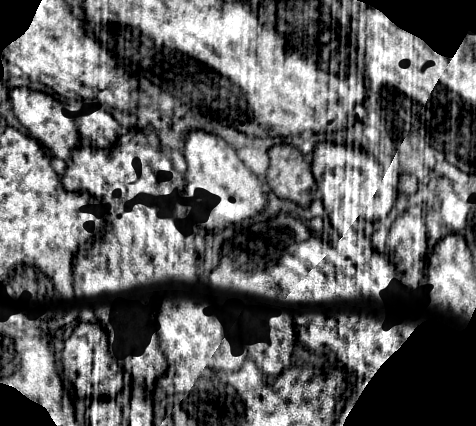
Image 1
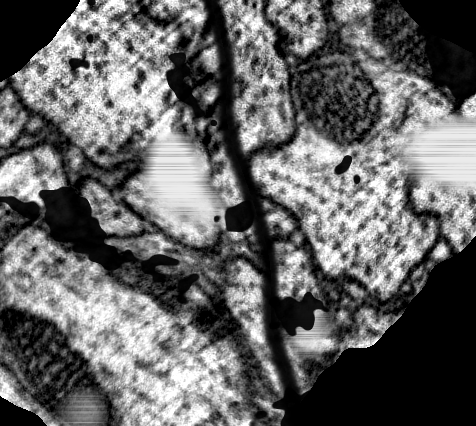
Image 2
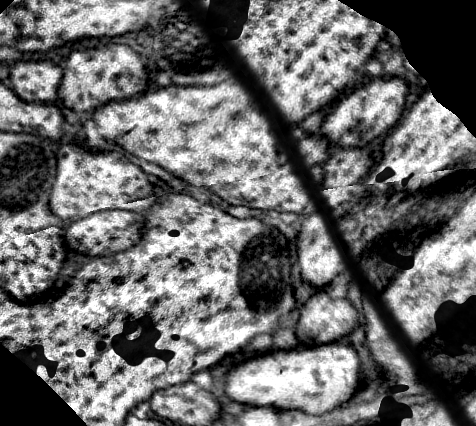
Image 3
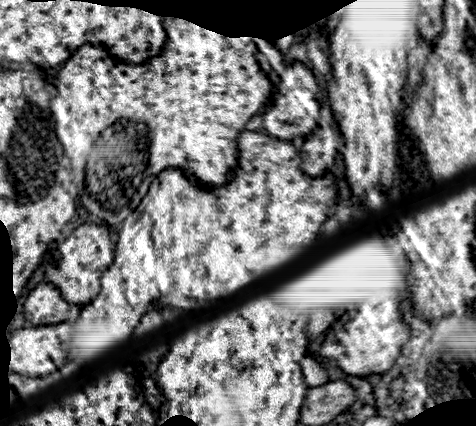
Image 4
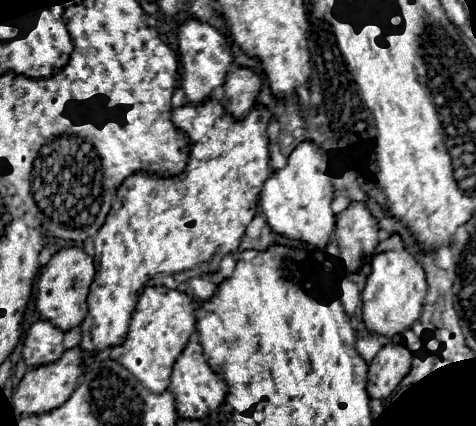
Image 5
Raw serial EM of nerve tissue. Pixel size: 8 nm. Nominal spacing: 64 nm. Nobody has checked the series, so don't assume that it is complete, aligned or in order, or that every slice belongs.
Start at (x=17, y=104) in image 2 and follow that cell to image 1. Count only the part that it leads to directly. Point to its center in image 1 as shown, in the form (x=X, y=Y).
(x=407, y=244)

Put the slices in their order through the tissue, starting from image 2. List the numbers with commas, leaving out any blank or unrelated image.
2, 4, 5, 1, 3

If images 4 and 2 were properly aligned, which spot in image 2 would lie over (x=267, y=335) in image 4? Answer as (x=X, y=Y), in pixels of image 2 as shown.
(x=98, y=118)

